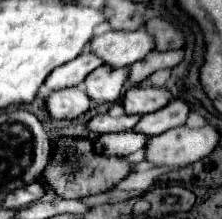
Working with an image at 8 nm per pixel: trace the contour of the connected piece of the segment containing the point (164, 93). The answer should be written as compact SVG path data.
M132 86L124 96L124 112L128 116L132 116L132 114L144 116L144 114L150 114L150 112L164 108L170 100L172 100L172 96L166 88Z

